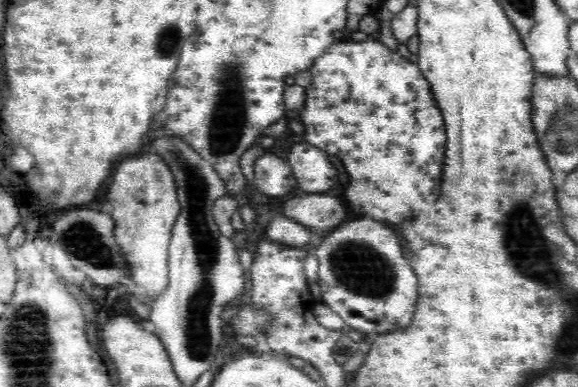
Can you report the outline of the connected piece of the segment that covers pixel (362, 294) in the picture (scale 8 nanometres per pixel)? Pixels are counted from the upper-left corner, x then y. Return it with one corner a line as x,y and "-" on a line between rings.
358,214
319,240
314,249
314,255
319,261
319,301
331,307
352,329
366,332
370,337
407,326
412,321
416,309
418,278
409,261
404,258
398,235
390,225
386,225
375,218

